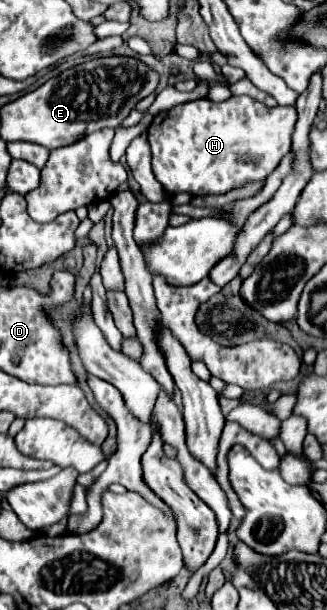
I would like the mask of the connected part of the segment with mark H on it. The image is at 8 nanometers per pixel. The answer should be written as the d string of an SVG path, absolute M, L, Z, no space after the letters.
M231 96L225 102L193 100L159 112L147 136L153 154L153 174L167 196L187 192L191 196L227 194L255 180L265 180L291 150L291 134L297 122L293 106L267 108L249 96Z

